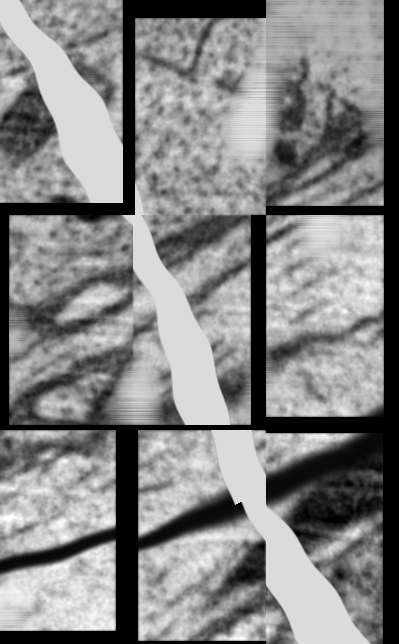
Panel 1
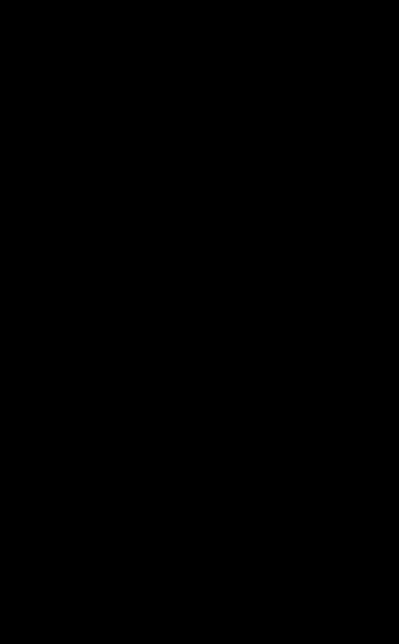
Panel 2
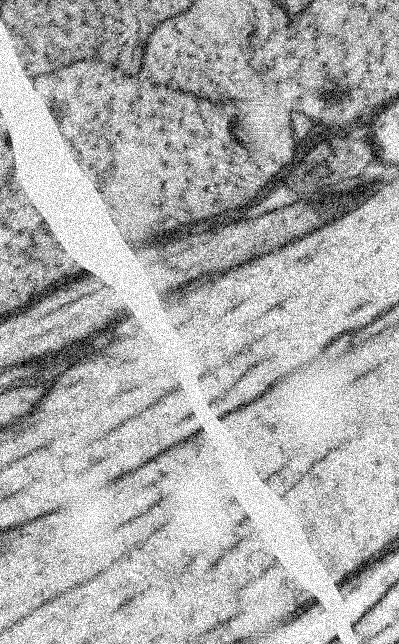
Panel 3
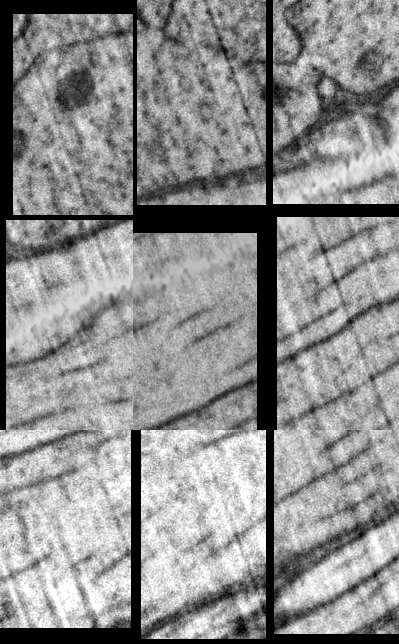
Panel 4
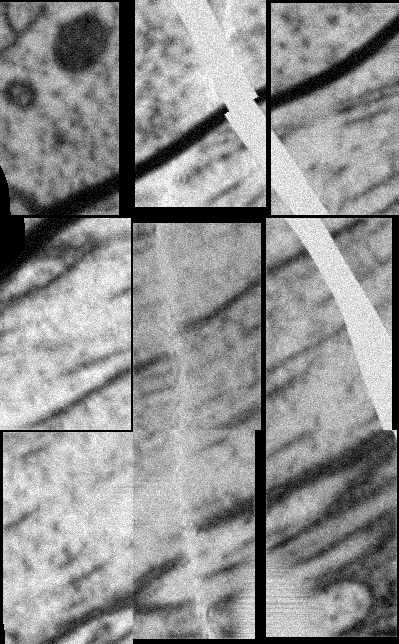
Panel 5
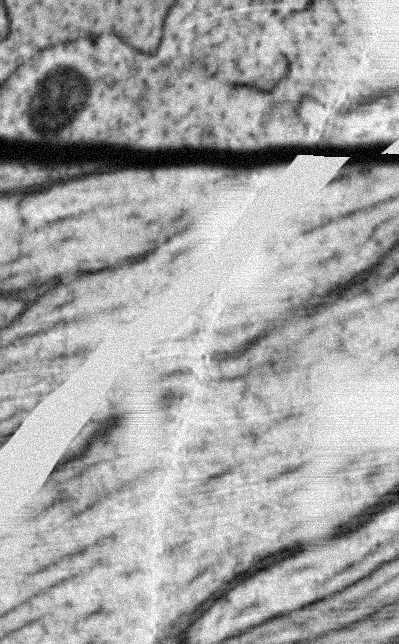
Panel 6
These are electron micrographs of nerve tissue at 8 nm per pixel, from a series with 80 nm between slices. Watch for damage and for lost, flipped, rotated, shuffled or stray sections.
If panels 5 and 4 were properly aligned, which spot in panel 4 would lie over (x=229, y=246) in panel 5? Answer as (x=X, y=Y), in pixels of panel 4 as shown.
(x=228, y=330)

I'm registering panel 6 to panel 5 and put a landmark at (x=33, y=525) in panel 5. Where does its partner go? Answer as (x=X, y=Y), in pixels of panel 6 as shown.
(x=5, y=602)

